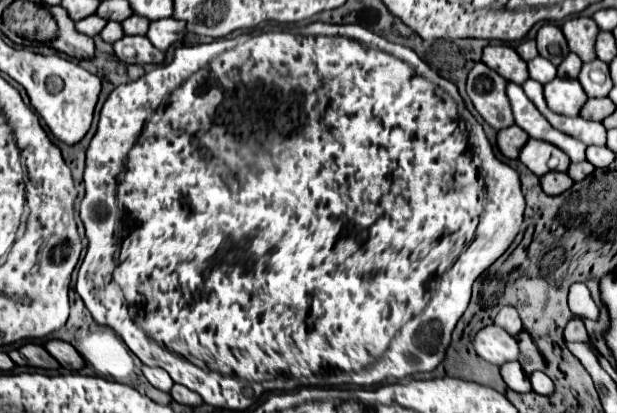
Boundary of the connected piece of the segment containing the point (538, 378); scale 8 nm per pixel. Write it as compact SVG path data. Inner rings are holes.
M536 371L530 375L530 383L532 383L532 389L540 395L552 395L554 393L554 381L542 373L542 371Z

